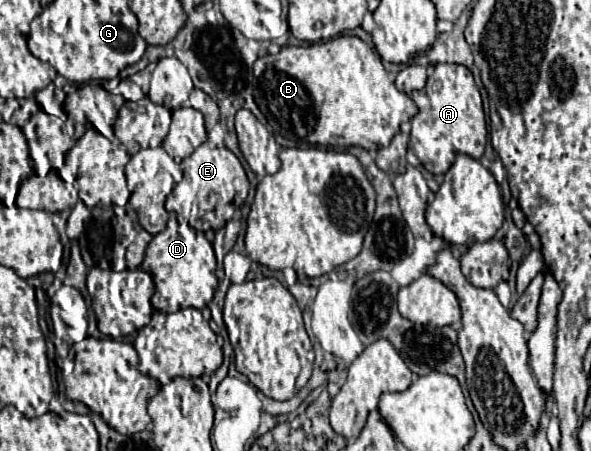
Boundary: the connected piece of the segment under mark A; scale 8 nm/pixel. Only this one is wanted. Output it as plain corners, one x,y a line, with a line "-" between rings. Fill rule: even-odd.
435,65
433,73
427,79
427,85
421,91
411,93
411,99
417,105
417,115
411,119
411,141
417,159
421,165
433,173
443,175
455,159
455,151
481,159
487,143
487,125
485,111
479,89
473,81
473,75
463,65

